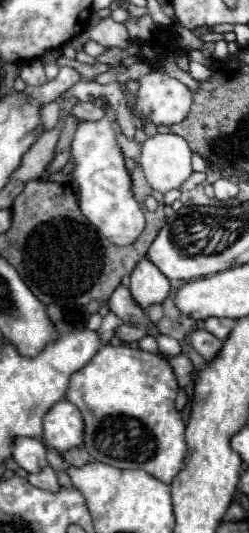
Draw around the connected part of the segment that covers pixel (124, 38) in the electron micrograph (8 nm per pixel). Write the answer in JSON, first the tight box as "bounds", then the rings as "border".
{"bounds":[79,18,131,50],"border":[[[103,18],[97,26],[87,28],[79,38],[81,38],[81,42],[97,40],[105,48],[115,48],[117,46],[117,48],[125,50],[131,44],[127,28],[123,24],[111,20],[111,18]]]}

